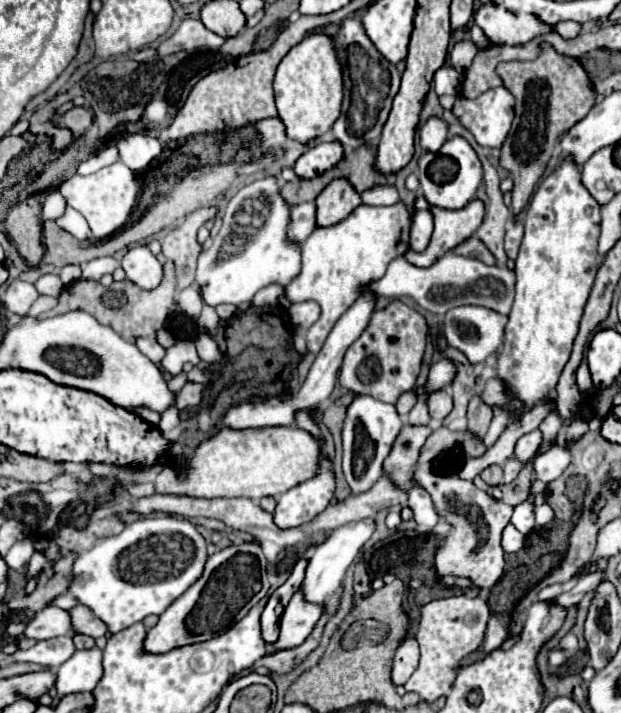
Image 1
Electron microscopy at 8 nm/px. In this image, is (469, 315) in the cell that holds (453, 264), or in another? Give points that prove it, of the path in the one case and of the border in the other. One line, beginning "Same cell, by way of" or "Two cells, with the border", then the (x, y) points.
Two cells, with the border (440, 319), (451, 308), (466, 305), (490, 308), (495, 310), (495, 312), (508, 315)

